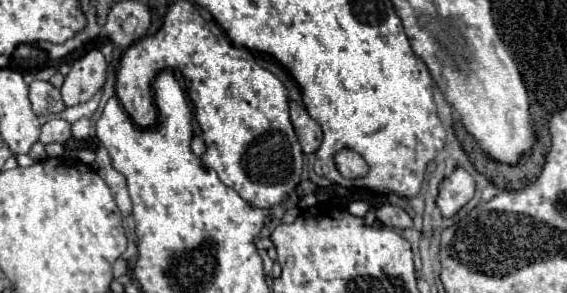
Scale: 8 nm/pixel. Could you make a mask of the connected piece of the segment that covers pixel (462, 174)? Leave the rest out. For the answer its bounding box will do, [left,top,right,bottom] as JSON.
[437,167,475,217]

